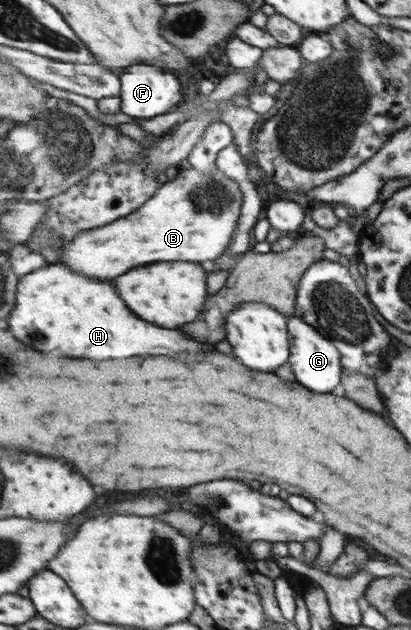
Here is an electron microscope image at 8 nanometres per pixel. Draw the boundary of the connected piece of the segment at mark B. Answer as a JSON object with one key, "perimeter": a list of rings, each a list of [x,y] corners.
{"perimeter":[[[194,168],[174,172],[174,177],[162,184],[154,197],[129,216],[92,231],[82,231],[65,245],[60,263],[93,279],[112,280],[132,268],[156,262],[218,260],[232,244],[242,204],[244,192],[240,183],[218,168],[216,173],[198,172]]]}

